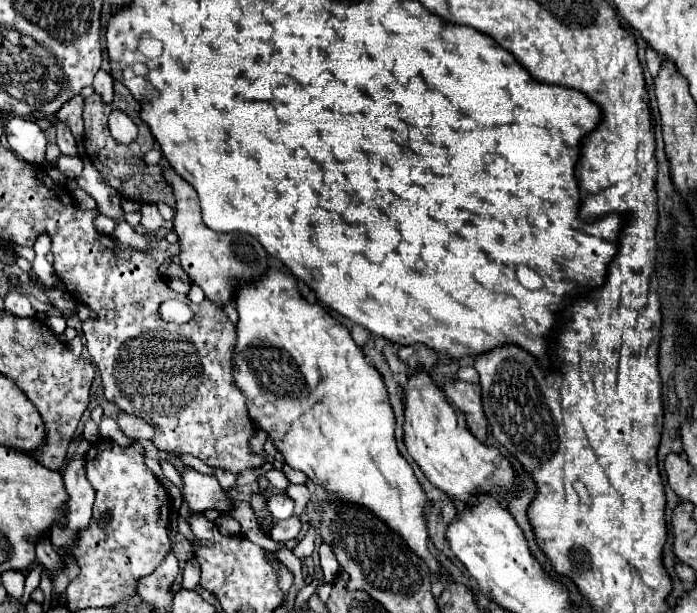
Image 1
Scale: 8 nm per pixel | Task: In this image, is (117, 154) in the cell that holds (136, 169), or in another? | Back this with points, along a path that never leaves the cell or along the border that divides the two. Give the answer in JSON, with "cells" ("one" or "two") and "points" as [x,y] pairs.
{"cells":"one","points":[[122,168]]}

